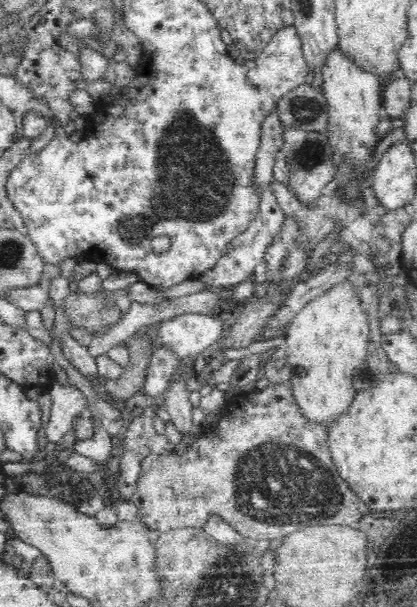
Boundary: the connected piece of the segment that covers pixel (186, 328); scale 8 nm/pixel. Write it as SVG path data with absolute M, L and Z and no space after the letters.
M184 313L176 315L170 319L158 322L157 338L161 345L168 346L175 351L182 361L188 361L195 358L200 353L206 354L206 350L210 345L219 342L230 328L227 323L217 314L201 314L201 313Z

